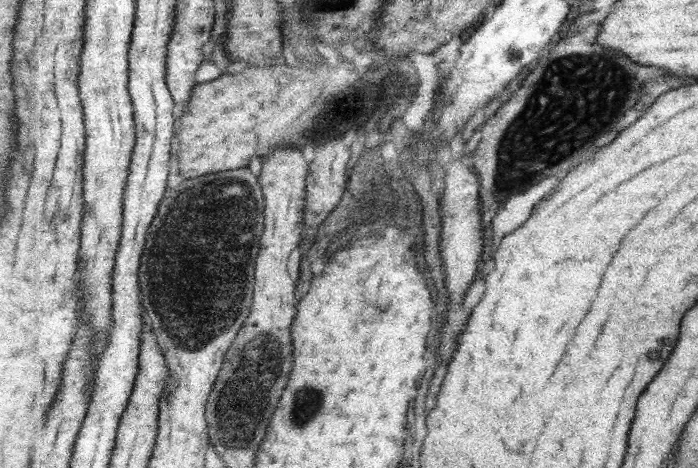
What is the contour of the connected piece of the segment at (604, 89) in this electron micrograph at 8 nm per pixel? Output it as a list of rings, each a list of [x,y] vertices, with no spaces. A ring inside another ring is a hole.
[[[595,22],[585,30],[561,37],[553,51],[541,57],[537,66],[529,71],[523,80],[525,84],[521,86],[519,92],[513,94],[511,102],[500,106],[496,113],[486,120],[483,128],[479,129],[482,133],[481,139],[469,161],[477,169],[481,179],[479,197],[481,197],[482,212],[487,212],[493,202],[503,206],[509,197],[539,184],[541,180],[549,178],[553,172],[561,172],[569,168],[573,162],[571,156],[577,150],[585,152],[589,140],[601,138],[607,132],[611,132],[617,124],[617,118],[635,106],[641,90],[641,84],[635,78],[635,72],[641,66],[595,42],[597,34],[602,32],[599,30],[601,23],[603,22]]]

